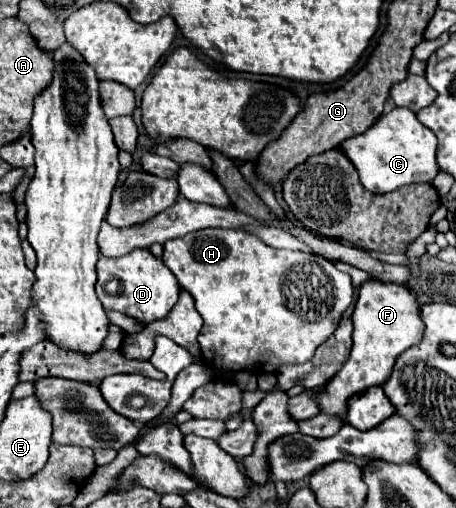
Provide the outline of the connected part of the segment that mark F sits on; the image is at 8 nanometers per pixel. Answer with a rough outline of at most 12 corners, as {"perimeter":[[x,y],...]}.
{"perimeter":[[369,279],[353,309],[353,349],[327,381],[321,411],[383,385],[421,341],[419,301]]}

